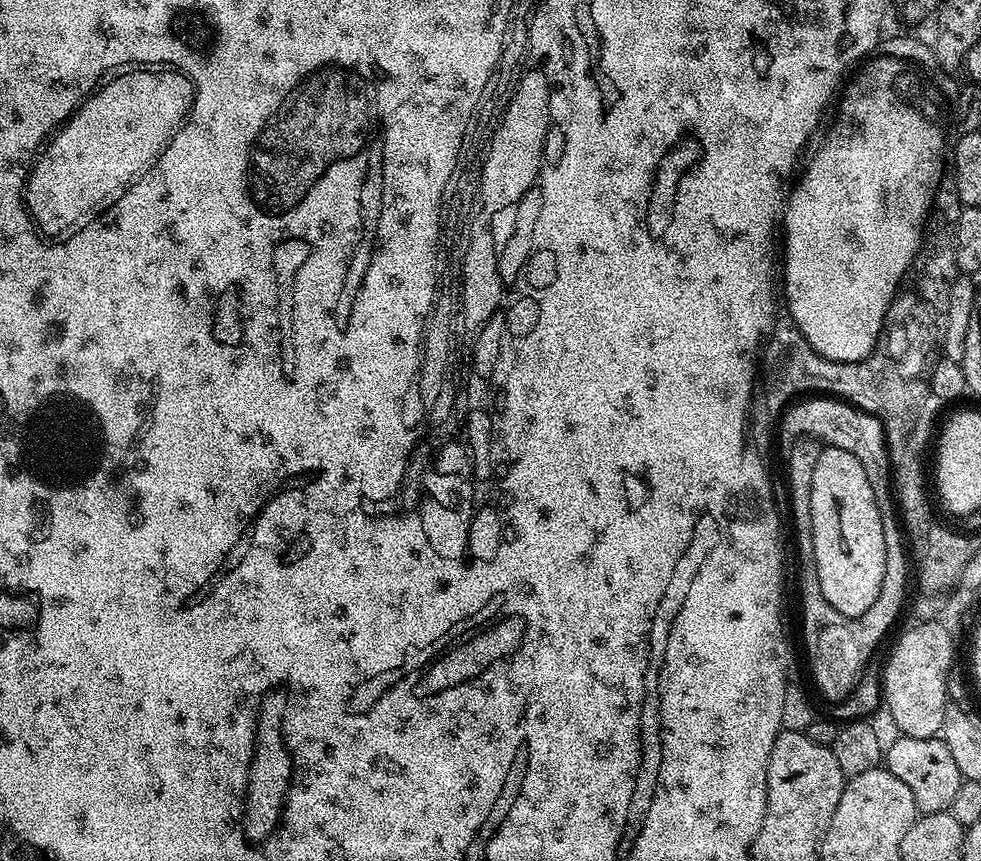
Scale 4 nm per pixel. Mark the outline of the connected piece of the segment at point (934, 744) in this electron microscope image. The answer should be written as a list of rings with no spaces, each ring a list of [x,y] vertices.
[[[903,734],[895,738],[897,740],[886,748],[886,767],[890,774],[894,774],[894,778],[898,778],[898,782],[903,782],[909,788],[910,794],[914,794],[917,813],[949,811],[962,777],[943,739],[934,736],[910,738]]]

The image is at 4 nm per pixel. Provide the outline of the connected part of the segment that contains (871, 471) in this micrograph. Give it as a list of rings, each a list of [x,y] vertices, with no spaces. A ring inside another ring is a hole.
[[[804,398],[793,403],[791,410],[794,431],[805,432],[808,435],[805,437],[823,442],[827,447],[846,450],[854,454],[858,462],[862,462],[862,470],[866,470],[866,478],[870,478],[870,486],[874,486],[874,498],[882,514],[882,534],[886,535],[888,508],[894,503],[894,488],[890,483],[888,450],[884,443],[884,427],[880,424],[880,416],[869,416],[867,412],[839,398]]]

